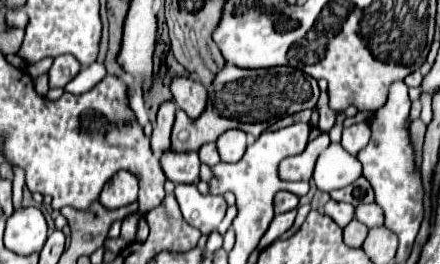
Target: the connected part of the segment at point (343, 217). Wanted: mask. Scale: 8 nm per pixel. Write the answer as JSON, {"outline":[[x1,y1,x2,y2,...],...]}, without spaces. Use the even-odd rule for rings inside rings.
{"outline":[[330,199,330,201,324,205,324,213,326,213,328,217,332,217,332,221,336,221,338,227,344,227,344,225,348,225,348,221,352,219,354,207,348,205,348,203,338,203,338,201,332,201,332,199]]}

